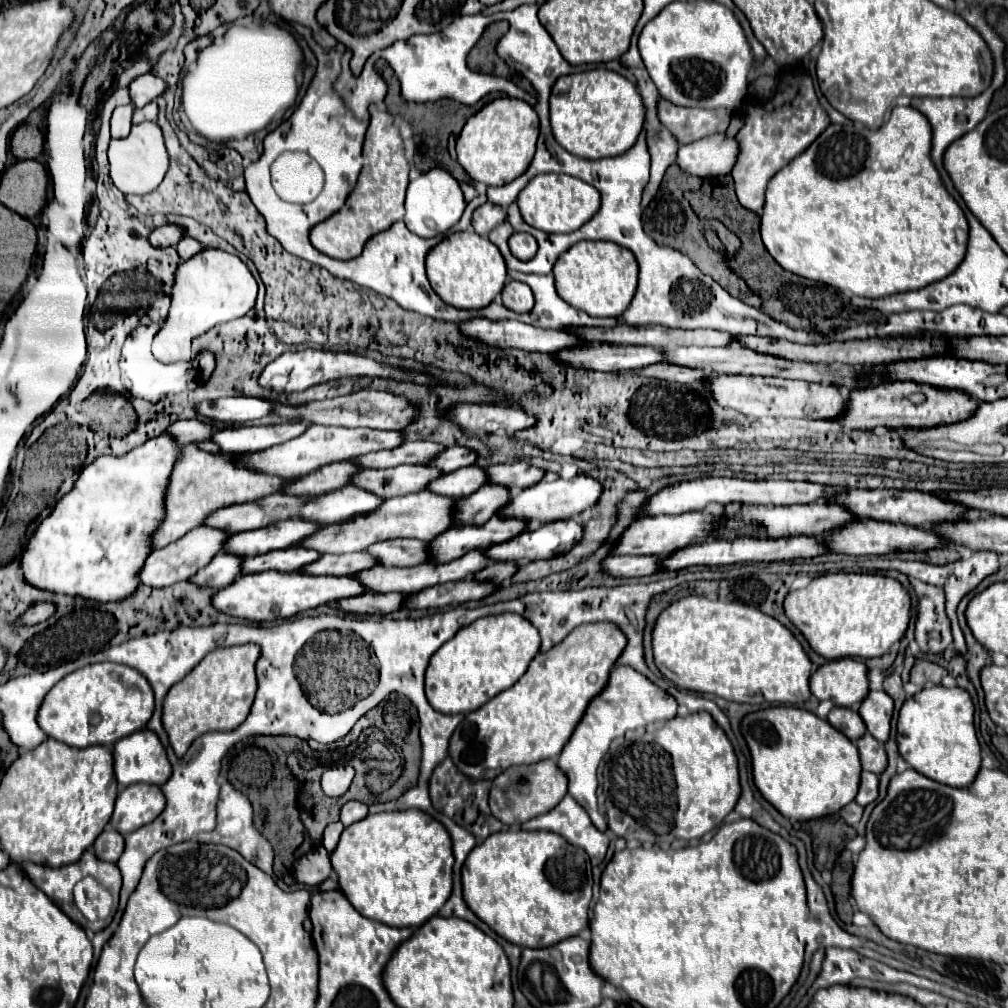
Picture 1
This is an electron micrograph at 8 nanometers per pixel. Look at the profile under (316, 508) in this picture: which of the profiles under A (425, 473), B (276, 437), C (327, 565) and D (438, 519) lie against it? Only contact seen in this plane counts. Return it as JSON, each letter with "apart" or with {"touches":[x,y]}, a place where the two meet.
{"A":{"touches":[366,490]},"B":"apart","C":"apart","D":{"touches":[355,516]}}

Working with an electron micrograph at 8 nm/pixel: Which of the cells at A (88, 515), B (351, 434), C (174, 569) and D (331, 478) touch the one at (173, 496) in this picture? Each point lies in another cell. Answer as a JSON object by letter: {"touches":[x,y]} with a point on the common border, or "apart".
{"A":{"touches":[164,498]},"B":{"touches":[266,473]},"C":{"touches":[178,537]},"D":{"touches":[284,485]}}

